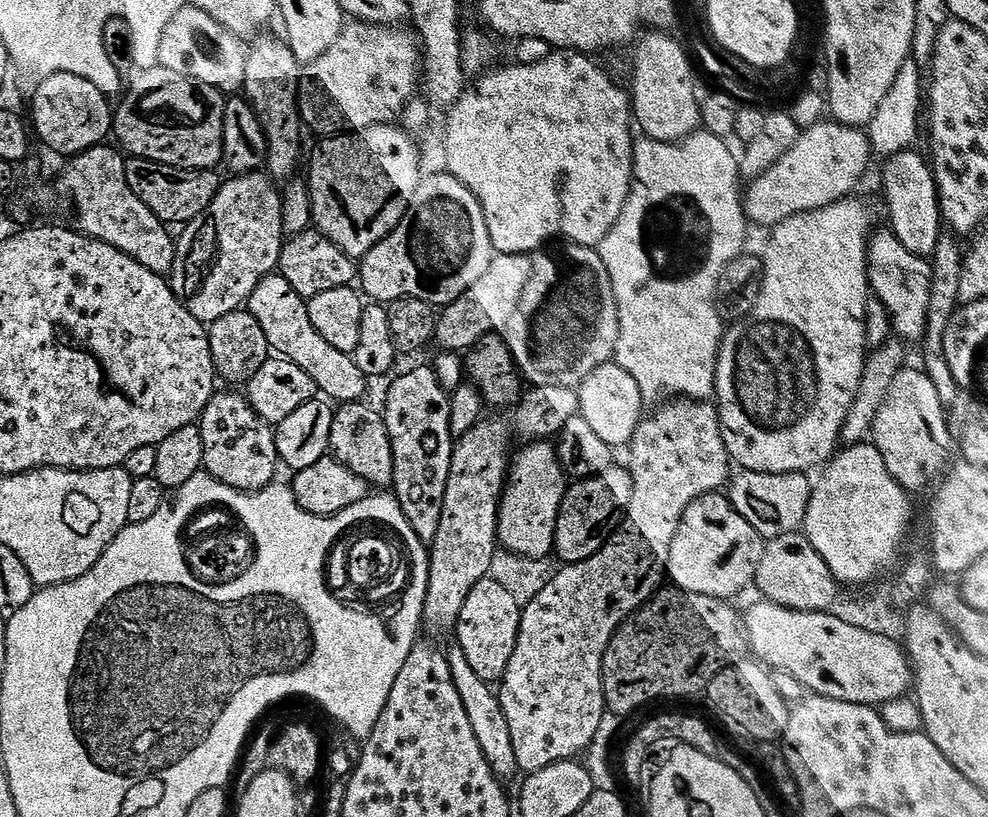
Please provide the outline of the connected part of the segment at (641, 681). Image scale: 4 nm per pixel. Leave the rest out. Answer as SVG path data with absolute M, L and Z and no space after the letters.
M664 586L657 591L656 595L638 609L635 614L629 616L624 624L614 634L610 646L604 655L604 703L609 713L617 712L618 715L624 716L627 712L632 712L635 708L640 708L643 704L648 704L651 700L660 700L663 696L696 696L707 689L708 683L722 671L732 664L738 664L741 660L749 655L750 645L748 643L748 634L746 631L746 620L734 606L735 603L727 599L718 597L707 597L706 594L688 593L684 589L675 586Z

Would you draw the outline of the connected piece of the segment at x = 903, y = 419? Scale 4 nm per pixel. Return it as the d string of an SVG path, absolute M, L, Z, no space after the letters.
M905 367L898 378L894 378L894 386L890 386L890 394L886 394L886 402L882 402L878 418L874 418L870 437L881 452L886 469L908 494L926 487L928 476L941 475L940 467L948 456L948 447L954 444L948 429L950 420L934 383L925 371L916 368Z

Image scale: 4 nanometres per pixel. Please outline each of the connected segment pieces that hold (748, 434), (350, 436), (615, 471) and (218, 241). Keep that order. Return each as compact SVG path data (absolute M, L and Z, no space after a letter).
M845 198L813 212L794 214L771 229L772 237L768 240L768 249L762 252L764 281L762 282L762 290L758 294L758 302L754 302L754 310L750 310L746 319L735 321L725 331L724 339L720 341L720 357L716 363L714 400L720 409L720 425L724 427L724 441L728 447L728 455L741 469L769 472L770 474L778 474L779 472L808 474L811 473L811 468L817 467L816 469L819 469L821 466L827 465L840 444L840 431L846 422L846 414L850 414L854 394L858 394L858 382L862 378L866 349L869 347L868 243L874 233L874 225L872 226L871 210L862 201L856 199Z
M344 402L335 409L333 430L329 436L330 452L335 459L340 460L358 478L362 478L373 489L384 490L396 478L395 460L392 453L392 442L383 415L372 408L367 408L364 402Z
M613 466L597 476L576 480L564 494L556 527L555 555L560 555L561 565L586 562L615 532L620 529L624 515L628 513L630 498L634 494L632 473L627 467Z
M260 170L245 172L221 183L210 209L212 244L196 240L188 252L183 295L190 314L205 326L243 309L258 282L277 271L280 252L286 243L282 192L272 185L270 177L263 174Z

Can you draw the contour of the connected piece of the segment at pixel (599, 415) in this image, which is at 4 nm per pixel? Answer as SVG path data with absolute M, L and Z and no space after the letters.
M614 362L598 366L590 378L586 378L578 386L580 393L580 415L598 435L603 438L613 450L631 445L634 434L638 430L641 420L646 415L646 405L642 398L642 390L638 390L638 382L622 370Z

